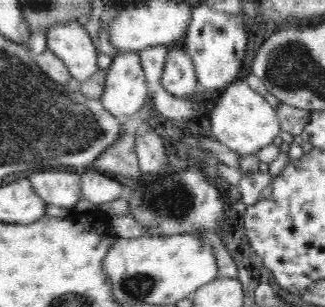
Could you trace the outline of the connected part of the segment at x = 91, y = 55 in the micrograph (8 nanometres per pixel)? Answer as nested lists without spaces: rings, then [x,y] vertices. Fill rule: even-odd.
[[[76,21],[61,23],[45,33],[47,49],[65,62],[73,79],[80,83],[98,69],[98,49],[84,26]]]

